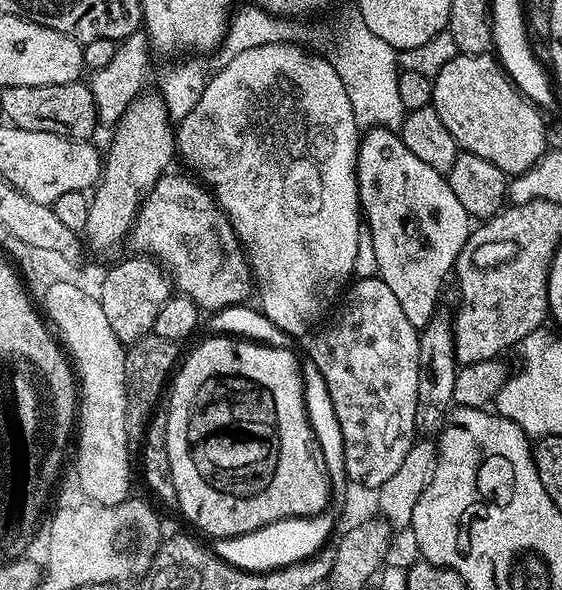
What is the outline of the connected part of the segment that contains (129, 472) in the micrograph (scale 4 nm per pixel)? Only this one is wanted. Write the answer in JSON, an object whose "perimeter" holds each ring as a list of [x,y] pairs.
{"perimeter":[[[53,281],[43,306],[48,320],[56,325],[54,328],[68,351],[79,384],[79,410],[75,420],[77,483],[88,502],[114,507],[130,498],[133,475],[135,479],[134,464],[133,467],[129,464],[125,345],[112,332],[100,298],[71,281]]]}

